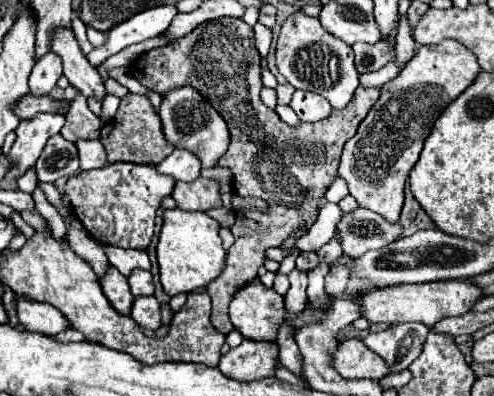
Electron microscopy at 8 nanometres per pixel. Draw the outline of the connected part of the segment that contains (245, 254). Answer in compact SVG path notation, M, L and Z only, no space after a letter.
M242 18L204 22L178 42L158 48L158 54L142 54L132 64L130 74L160 96L182 86L196 88L228 124L230 148L218 164L232 170L236 194L260 196L270 204L270 214L236 212L236 222L230 228L235 242L226 254L226 266L206 288L212 298L212 324L222 334L228 334L234 328L228 315L232 292L256 278L268 248L279 247L286 236L316 220L318 202L336 176L340 152L376 104L380 90L358 88L344 110L332 110L328 118L316 124L302 122L296 128L288 126L260 100L260 54L254 44L254 30Z

